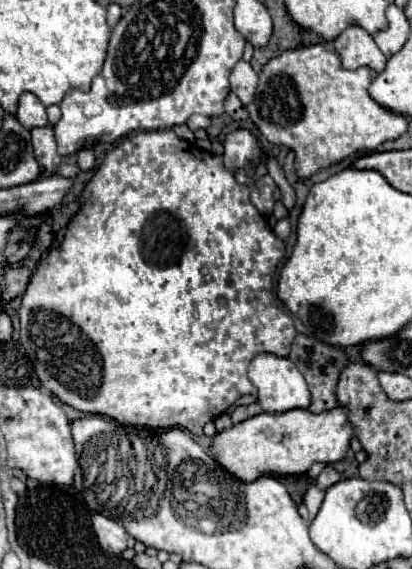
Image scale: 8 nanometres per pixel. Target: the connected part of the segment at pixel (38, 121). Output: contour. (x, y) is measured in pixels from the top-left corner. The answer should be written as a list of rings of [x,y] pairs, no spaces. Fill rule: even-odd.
[[[22,93],[16,117],[26,129],[36,129],[36,127],[48,125],[46,107],[40,103],[40,99],[34,93]]]

